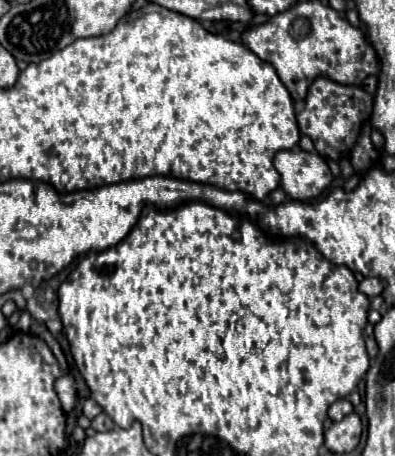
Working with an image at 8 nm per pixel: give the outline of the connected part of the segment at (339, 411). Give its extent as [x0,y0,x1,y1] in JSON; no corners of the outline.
[329,399,353,421]

